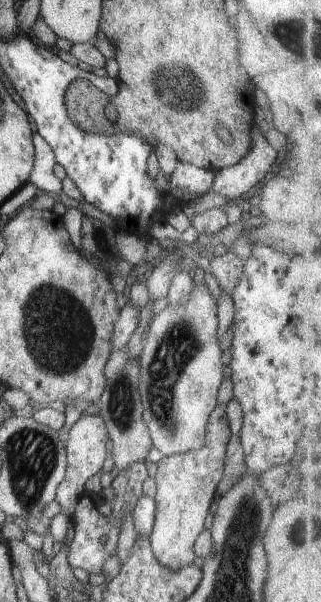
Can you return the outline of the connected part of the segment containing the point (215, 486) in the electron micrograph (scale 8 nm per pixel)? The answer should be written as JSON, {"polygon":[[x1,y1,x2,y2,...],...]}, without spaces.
{"polygon":[[219,404,210,412,205,425,202,447,176,455,162,456,157,461,154,476,156,491,153,495,156,510,148,541,156,561,168,571,175,572,192,564,195,556,194,540,204,529,202,523,208,515,212,496,219,492,225,447,230,436,224,408,224,404]]}

